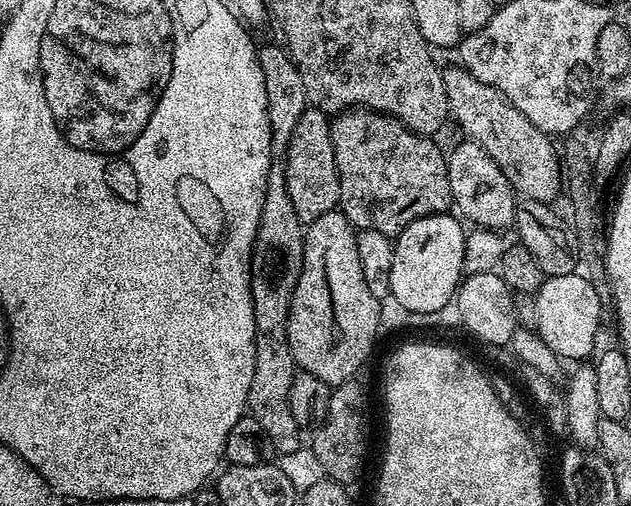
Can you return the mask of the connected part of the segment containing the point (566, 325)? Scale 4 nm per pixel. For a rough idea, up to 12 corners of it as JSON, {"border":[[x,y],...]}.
{"border":[[581,273],[534,295],[541,341],[560,360],[594,352],[604,300]]}

